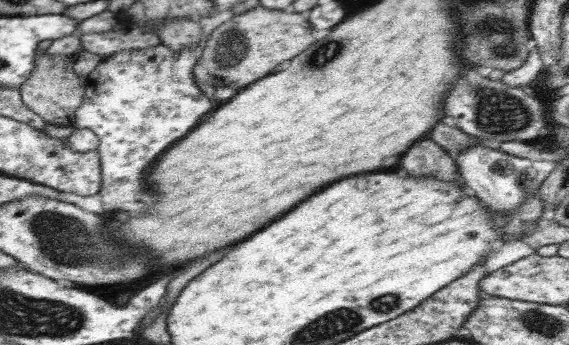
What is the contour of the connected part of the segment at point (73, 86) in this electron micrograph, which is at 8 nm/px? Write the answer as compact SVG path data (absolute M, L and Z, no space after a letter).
M39 51L36 57L36 69L20 88L23 100L28 107L39 113L49 124L54 126L74 126L78 108L85 98L85 78L74 68L74 55L48 55Z

